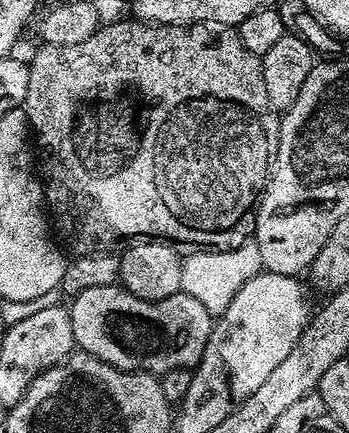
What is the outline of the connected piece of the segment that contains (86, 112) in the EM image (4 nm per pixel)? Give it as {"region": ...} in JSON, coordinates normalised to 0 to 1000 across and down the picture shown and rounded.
{"region":[[[370,44],[347,53],[301,51],[246,95],[218,104],[169,109],[126,99],[80,145],[86,206],[63,254],[80,263],[80,289],[109,351],[109,404],[120,416],[146,522],[178,561],[183,550],[181,568],[198,582],[218,580],[206,584],[221,591],[321,584],[381,557],[456,557],[496,566],[553,561],[553,573],[599,580],[682,575],[731,545],[736,471],[768,430],[774,388],[802,323],[805,268],[774,242],[774,224],[762,224],[748,129],[716,122],[716,113],[693,104],[688,74],[665,58],[542,53],[524,62],[461,62]]]}

